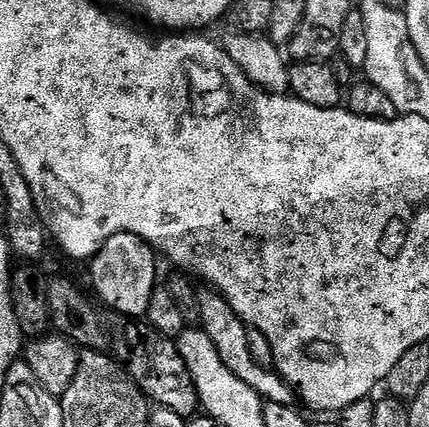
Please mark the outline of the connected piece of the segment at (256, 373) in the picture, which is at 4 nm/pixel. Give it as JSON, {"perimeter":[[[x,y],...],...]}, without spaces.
{"perimeter":[[[204,289],[198,299],[201,328],[214,341],[215,348],[223,364],[244,384],[250,385],[260,397],[267,402],[293,406],[296,401],[295,390],[286,379],[275,370],[265,368],[258,364],[252,355],[248,341],[249,327],[244,324],[235,313],[233,307],[224,299],[224,296],[212,289]]]}

